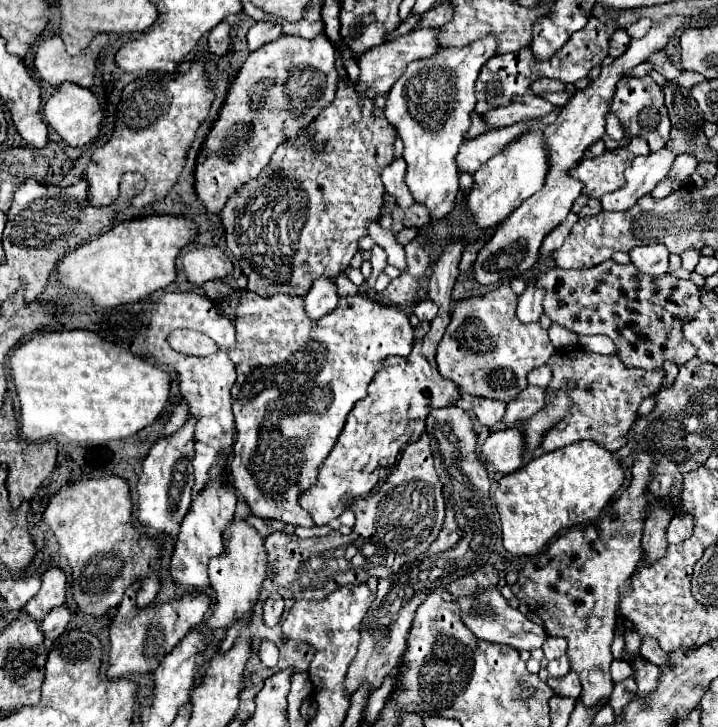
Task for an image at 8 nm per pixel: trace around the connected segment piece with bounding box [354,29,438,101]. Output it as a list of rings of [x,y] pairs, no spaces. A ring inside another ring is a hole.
[[[412,31],[406,33],[390,43],[382,43],[376,45],[372,49],[368,49],[360,59],[358,59],[358,67],[360,67],[360,77],[354,83],[354,91],[368,101],[374,101],[376,97],[384,97],[388,95],[388,91],[392,89],[392,83],[396,83],[396,79],[400,79],[400,75],[404,73],[404,67],[408,63],[412,63],[412,59],[424,59],[428,55],[434,55],[438,51],[436,47],[436,31]]]

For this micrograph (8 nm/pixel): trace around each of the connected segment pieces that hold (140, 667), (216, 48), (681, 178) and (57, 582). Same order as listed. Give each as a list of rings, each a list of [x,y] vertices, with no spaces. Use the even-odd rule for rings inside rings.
[[[134,583],[124,593],[122,603],[116,609],[116,615],[110,625],[110,653],[108,653],[108,667],[102,673],[104,679],[110,677],[130,677],[130,675],[144,675],[152,673],[160,661],[198,625],[204,621],[204,615],[210,607],[210,599],[204,595],[184,595],[182,599],[164,603],[160,607],[146,607],[136,609],[136,591],[140,583]]]
[[[222,21],[208,33],[208,49],[216,57],[224,57],[230,47],[230,23]]]
[[[678,155],[668,177],[680,185],[688,183],[688,177],[696,171],[696,159],[692,159],[690,155]]]
[[[48,569],[42,575],[42,587],[40,591],[34,595],[34,599],[28,601],[28,605],[24,607],[26,613],[30,617],[34,617],[36,621],[42,621],[54,607],[64,605],[66,601],[66,575],[62,569]]]

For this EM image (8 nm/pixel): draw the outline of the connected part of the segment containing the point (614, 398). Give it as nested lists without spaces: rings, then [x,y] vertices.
[[[582,347],[578,349],[560,349],[556,351],[548,363],[552,363],[552,373],[554,381],[552,385],[562,385],[566,379],[574,379],[572,387],[572,415],[556,423],[542,439],[542,449],[544,451],[556,451],[560,447],[566,447],[570,443],[588,439],[594,441],[596,445],[608,449],[608,451],[618,451],[622,449],[628,439],[626,433],[634,419],[638,417],[638,407],[644,401],[644,397],[654,395],[660,391],[666,373],[662,369],[658,371],[644,371],[644,369],[628,369],[620,357],[616,355],[598,355],[590,353]]]

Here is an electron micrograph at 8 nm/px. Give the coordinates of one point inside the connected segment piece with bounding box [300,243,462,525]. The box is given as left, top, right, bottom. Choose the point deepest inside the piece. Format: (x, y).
(392, 414)

